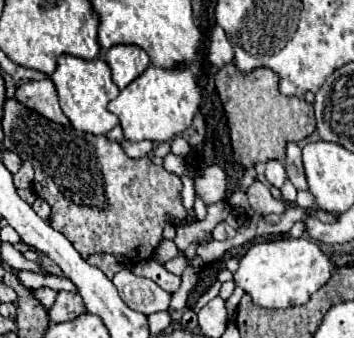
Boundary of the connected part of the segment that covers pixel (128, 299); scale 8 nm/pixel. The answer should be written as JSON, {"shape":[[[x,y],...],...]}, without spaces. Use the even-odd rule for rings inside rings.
{"shape":[[[121,268],[111,280],[119,292],[119,298],[141,314],[153,314],[169,308],[171,296],[159,288],[153,280],[135,276],[131,268]]]}

